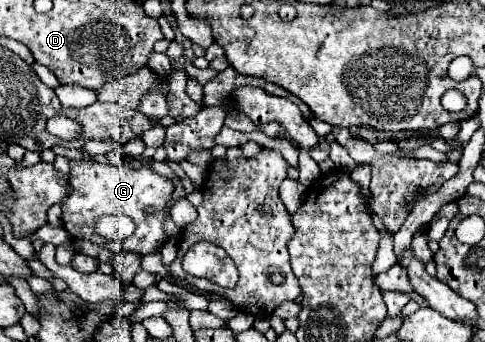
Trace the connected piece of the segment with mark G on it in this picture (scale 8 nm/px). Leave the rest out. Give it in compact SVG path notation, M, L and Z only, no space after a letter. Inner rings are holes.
M74 161L70 171L72 193L62 201L62 223L64 229L76 239L90 239L112 251L136 251L140 255L156 253L164 245L164 217L168 215L168 201L172 199L174 185L164 175L152 169L132 169L126 165L110 165L96 161ZM100 215L128 215L136 223L132 237L124 241L110 241L94 231L94 219Z

